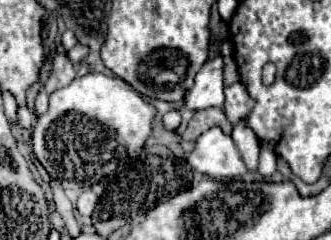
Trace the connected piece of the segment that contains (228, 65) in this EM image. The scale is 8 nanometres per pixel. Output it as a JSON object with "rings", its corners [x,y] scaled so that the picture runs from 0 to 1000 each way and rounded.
{"rings":[[[680,233],[680,350],[722,342],[722,283],[704,233]]]}

